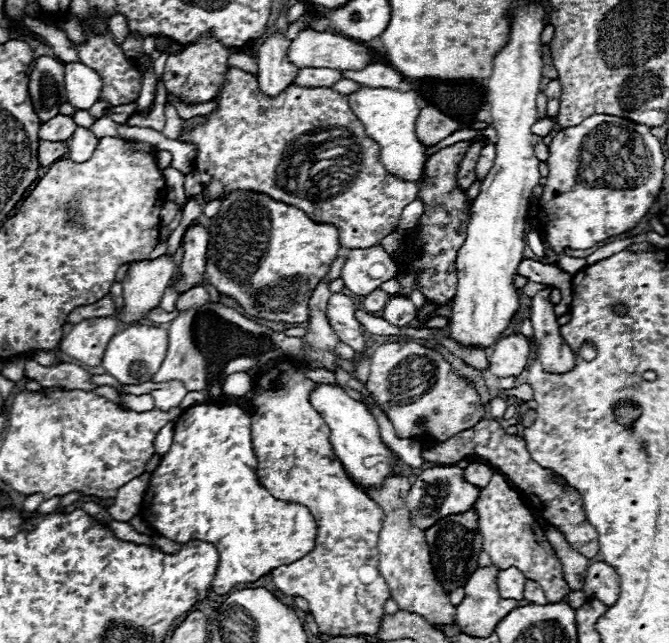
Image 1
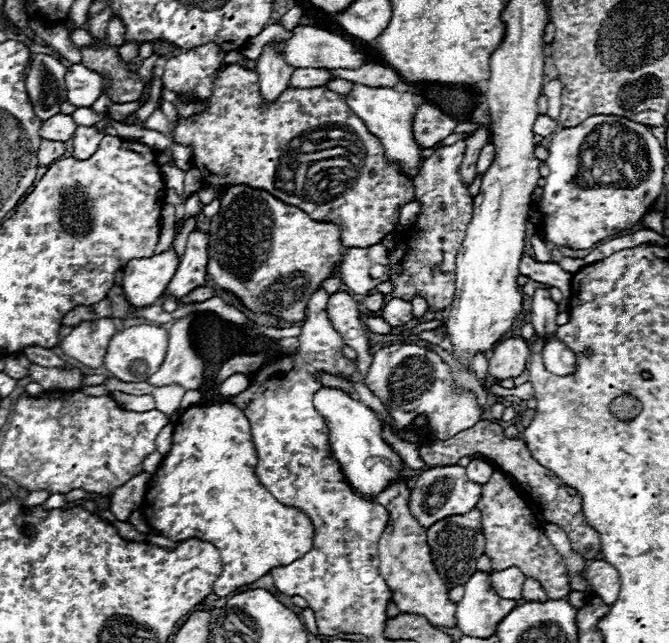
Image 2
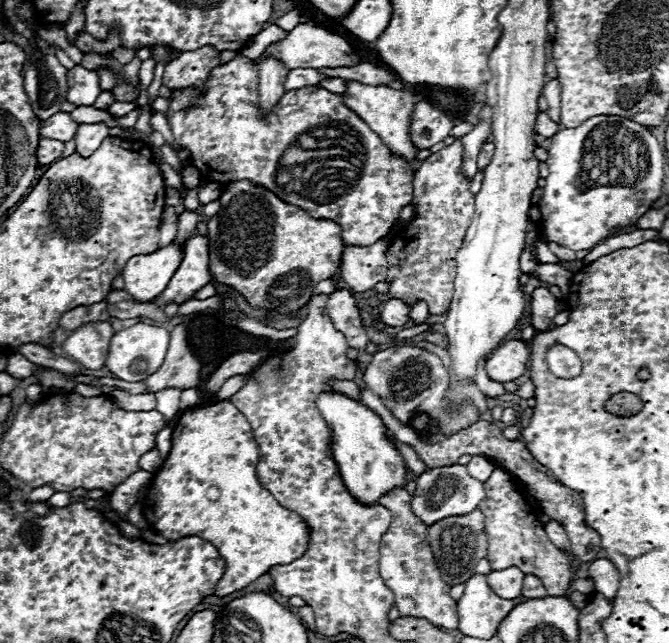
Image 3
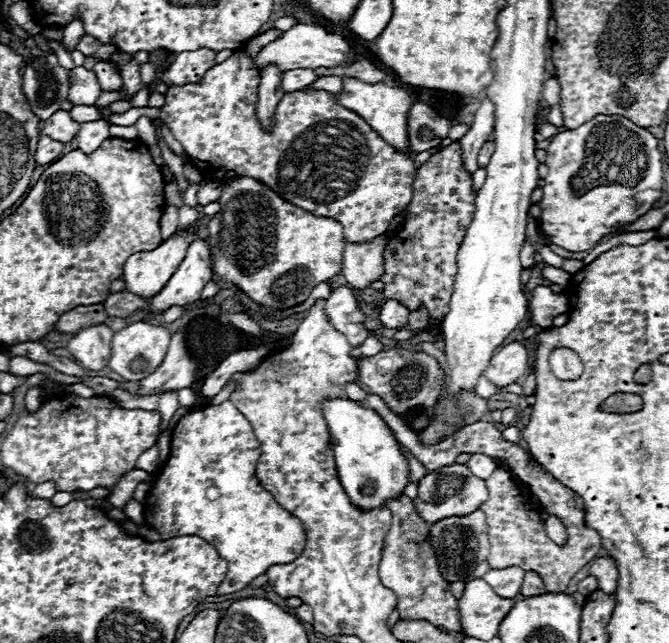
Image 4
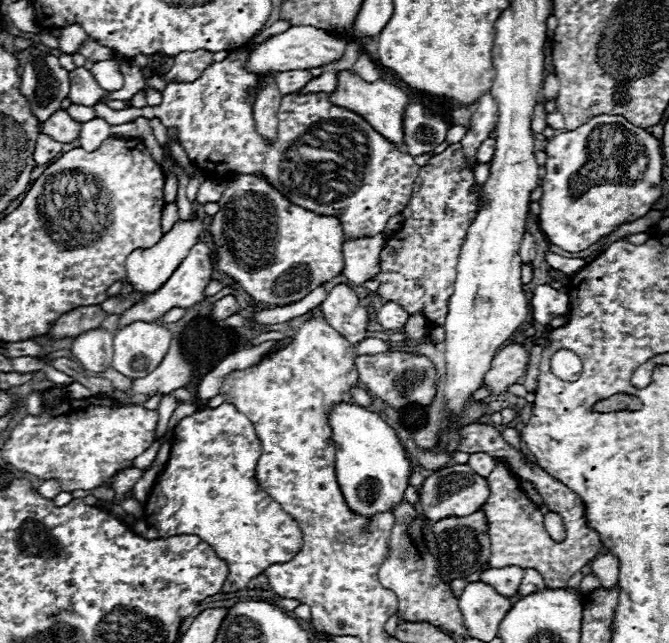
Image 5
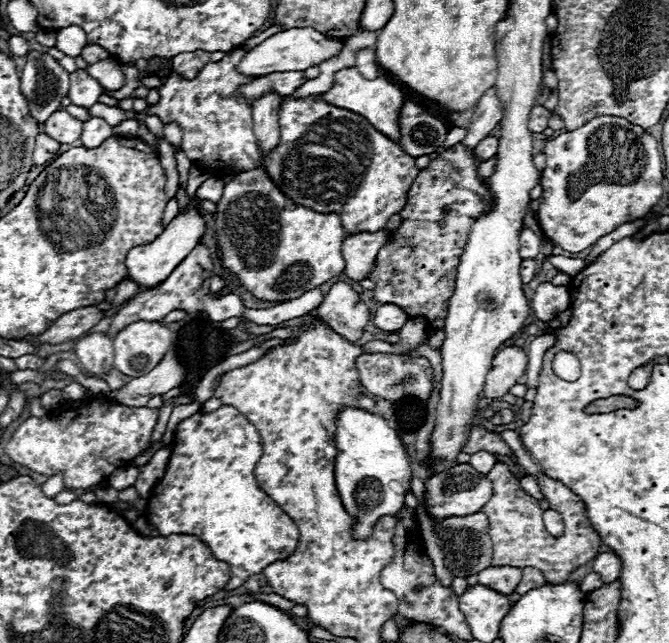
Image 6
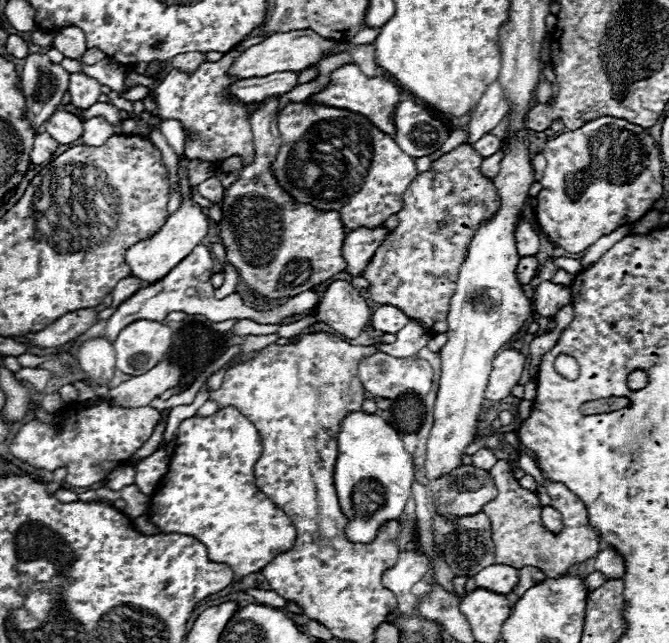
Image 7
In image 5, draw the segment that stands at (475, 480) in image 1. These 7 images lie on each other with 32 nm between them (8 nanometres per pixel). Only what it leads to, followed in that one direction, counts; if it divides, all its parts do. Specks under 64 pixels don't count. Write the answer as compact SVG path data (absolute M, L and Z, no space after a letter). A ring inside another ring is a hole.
M484 452L472 454L470 460L468 460L468 466L470 466L478 476L484 476L484 478L490 476L490 472L494 470L496 464L498 464L498 460L492 458L492 456L488 456L488 454L484 454Z

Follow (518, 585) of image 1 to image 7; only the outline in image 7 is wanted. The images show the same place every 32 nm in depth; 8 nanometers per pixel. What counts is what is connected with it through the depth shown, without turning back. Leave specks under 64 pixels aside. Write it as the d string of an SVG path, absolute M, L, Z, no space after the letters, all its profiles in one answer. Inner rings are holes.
M492 564L480 570L476 576L476 586L492 590L496 594L510 594L518 584L518 570L512 566Z

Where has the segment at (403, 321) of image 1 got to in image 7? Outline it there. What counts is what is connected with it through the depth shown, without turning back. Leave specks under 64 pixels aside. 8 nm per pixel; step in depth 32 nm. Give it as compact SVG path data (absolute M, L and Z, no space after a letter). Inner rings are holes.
M384 304L380 306L374 314L372 314L372 326L376 330L388 332L388 334L396 334L398 330L402 330L408 324L408 316L404 316L404 312L400 312L400 308Z

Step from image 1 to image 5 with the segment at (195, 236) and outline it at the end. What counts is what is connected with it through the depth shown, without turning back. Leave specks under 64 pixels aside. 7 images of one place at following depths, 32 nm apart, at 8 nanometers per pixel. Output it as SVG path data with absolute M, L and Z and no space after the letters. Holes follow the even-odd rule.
M196 242L188 256L182 260L182 264L176 268L176 272L168 278L168 282L154 294L148 294L148 296L142 296L142 304L134 306L132 310L128 310L124 316L120 316L120 324L126 326L126 324L132 324L132 322L138 322L138 320L144 320L144 322L152 322L156 318L160 318L162 314L166 314L170 308L192 308L196 304L200 304L204 300L204 288L206 284L212 280L212 258L210 258L210 248L206 242Z

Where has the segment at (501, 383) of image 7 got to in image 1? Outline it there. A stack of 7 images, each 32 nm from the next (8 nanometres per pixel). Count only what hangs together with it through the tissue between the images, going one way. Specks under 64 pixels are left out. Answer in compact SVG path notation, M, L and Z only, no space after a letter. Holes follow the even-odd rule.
M522 334L502 336L490 358L490 372L498 378L520 376L530 358L530 340Z

